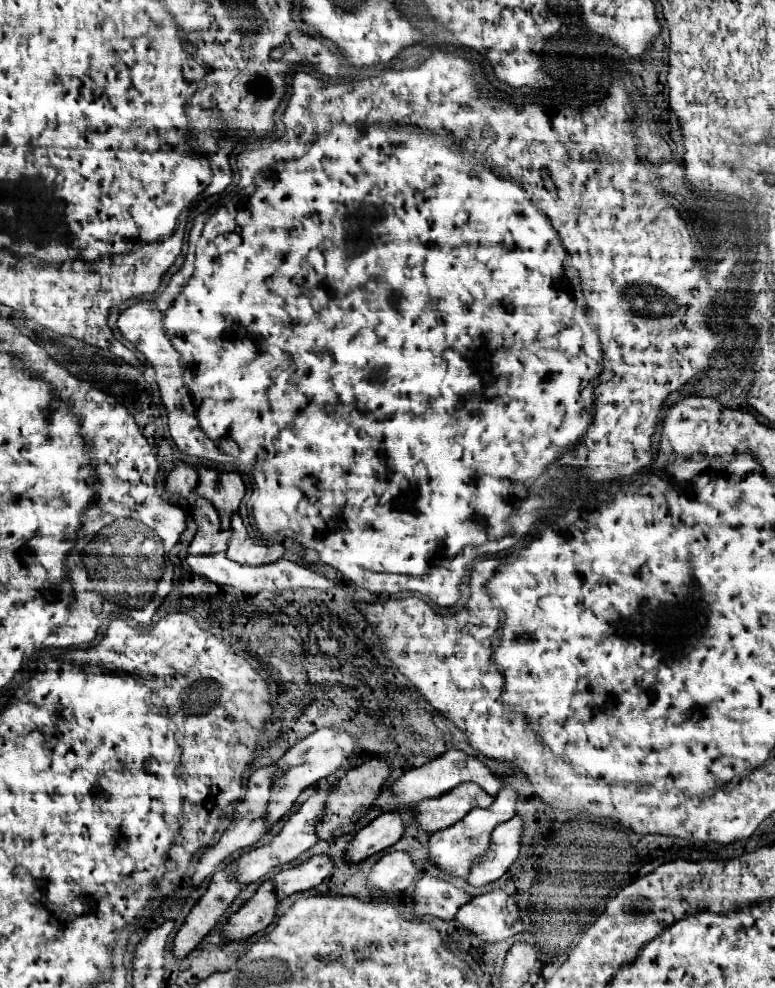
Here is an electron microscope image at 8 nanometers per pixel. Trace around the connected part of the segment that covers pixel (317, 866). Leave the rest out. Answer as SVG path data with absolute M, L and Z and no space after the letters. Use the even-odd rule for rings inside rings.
M316 855L296 867L276 873L270 881L274 883L274 891L278 899L284 899L290 897L292 893L300 893L316 887L318 883L322 883L324 877L330 875L330 871L332 871L332 859L326 855Z

